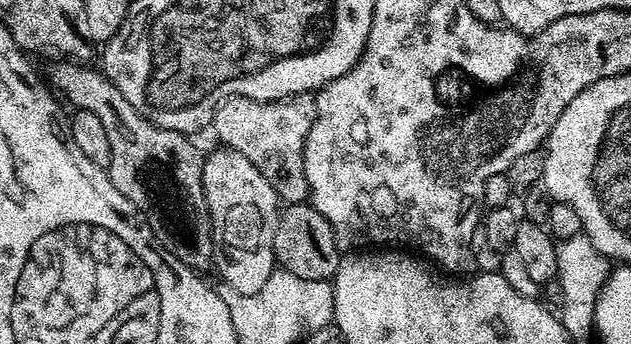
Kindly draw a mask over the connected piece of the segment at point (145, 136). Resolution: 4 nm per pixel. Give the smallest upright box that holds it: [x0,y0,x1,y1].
[47,62,214,269]

